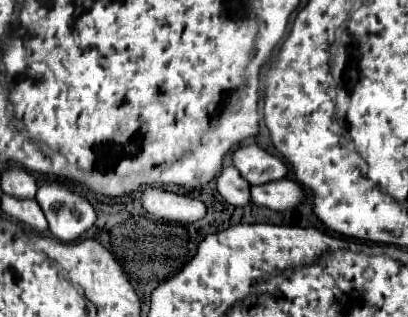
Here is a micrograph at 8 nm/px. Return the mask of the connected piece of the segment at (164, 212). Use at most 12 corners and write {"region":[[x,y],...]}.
{"region":[[157,185],[141,189],[145,211],[167,221],[193,223],[205,215],[197,197]]}

